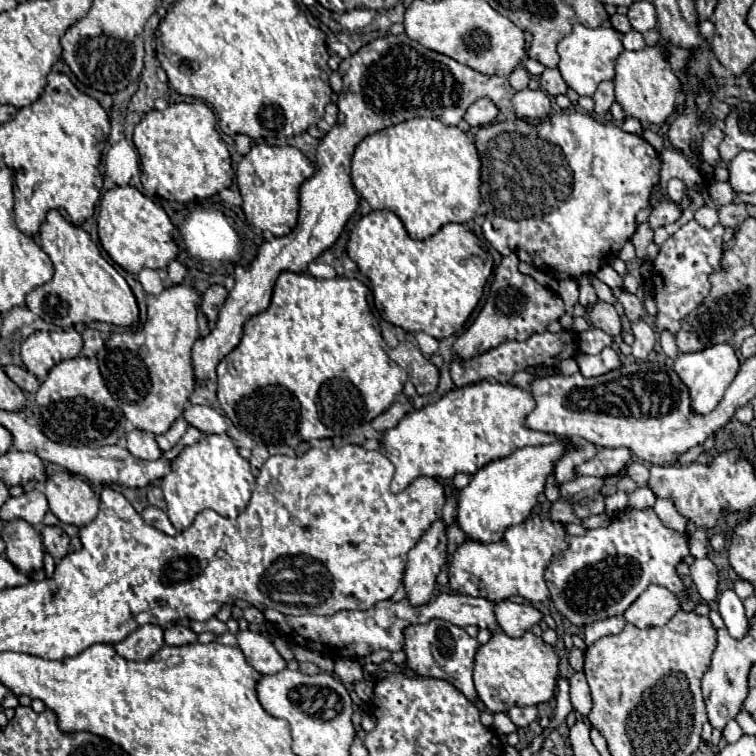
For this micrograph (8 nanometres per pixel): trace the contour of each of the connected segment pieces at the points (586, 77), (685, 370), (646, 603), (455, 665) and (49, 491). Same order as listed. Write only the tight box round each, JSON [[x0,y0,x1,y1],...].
[[558,23,624,95],[672,343,738,415],[624,585,680,629],[404,619,480,701],[44,471,98,527]]

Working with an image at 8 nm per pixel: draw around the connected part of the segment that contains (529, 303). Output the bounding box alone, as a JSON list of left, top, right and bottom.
[452,253,562,359]

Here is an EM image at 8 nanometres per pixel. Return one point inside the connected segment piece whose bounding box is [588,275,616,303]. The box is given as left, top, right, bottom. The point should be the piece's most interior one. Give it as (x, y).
(602, 290)

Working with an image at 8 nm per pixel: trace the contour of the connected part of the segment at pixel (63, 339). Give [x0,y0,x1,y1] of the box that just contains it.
[22,331,82,381]

